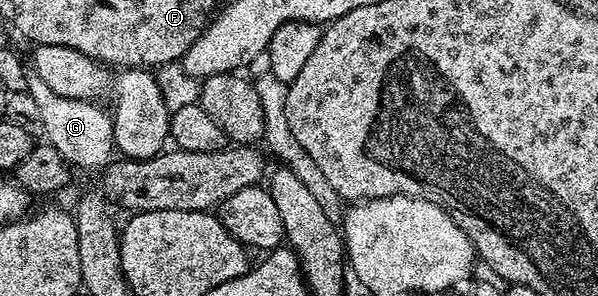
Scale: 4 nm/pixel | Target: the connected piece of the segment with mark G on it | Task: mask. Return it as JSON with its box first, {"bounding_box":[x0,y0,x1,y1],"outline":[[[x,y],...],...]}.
{"bounding_box":[26,76,116,171],"outline":[[[37,76],[28,77],[26,89],[41,108],[41,116],[45,119],[43,134],[46,141],[57,148],[57,152],[61,152],[61,156],[72,167],[80,166],[83,170],[98,171],[112,161],[113,151],[116,149],[115,123],[108,111],[106,114],[101,107],[94,106],[94,101],[86,98],[61,96]]]}

